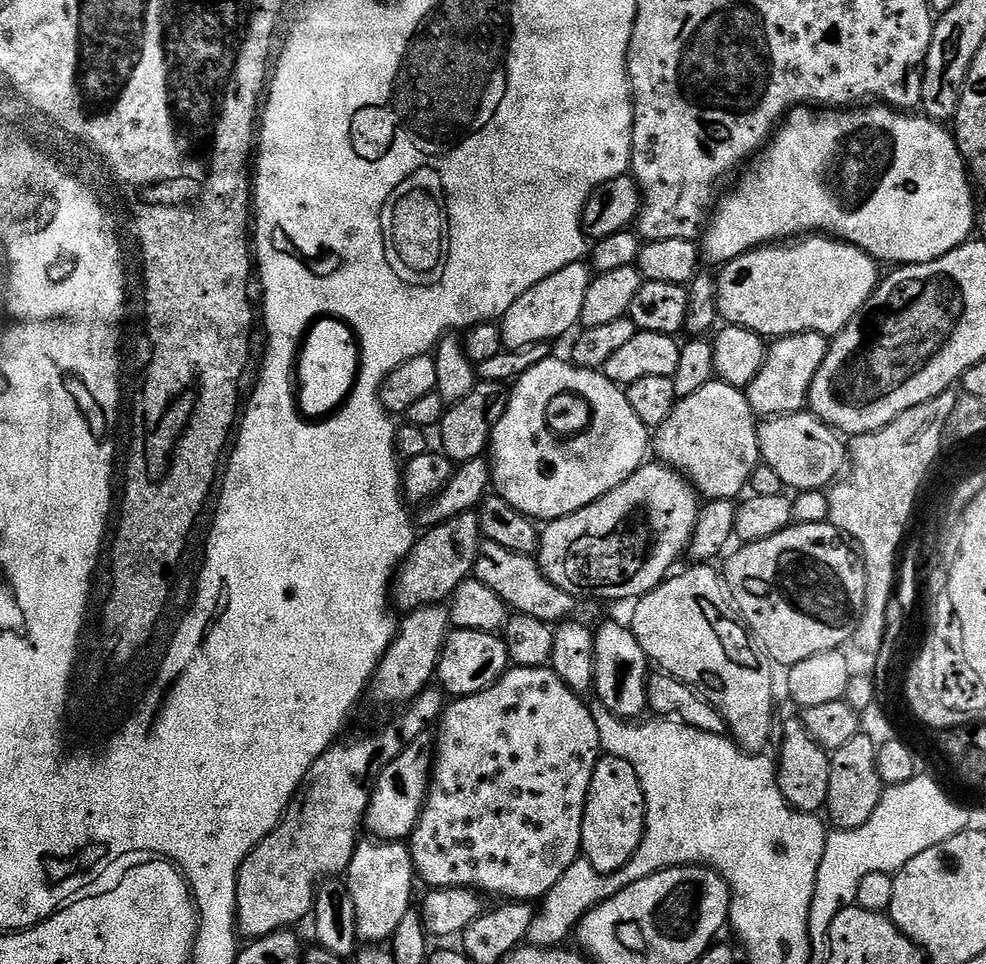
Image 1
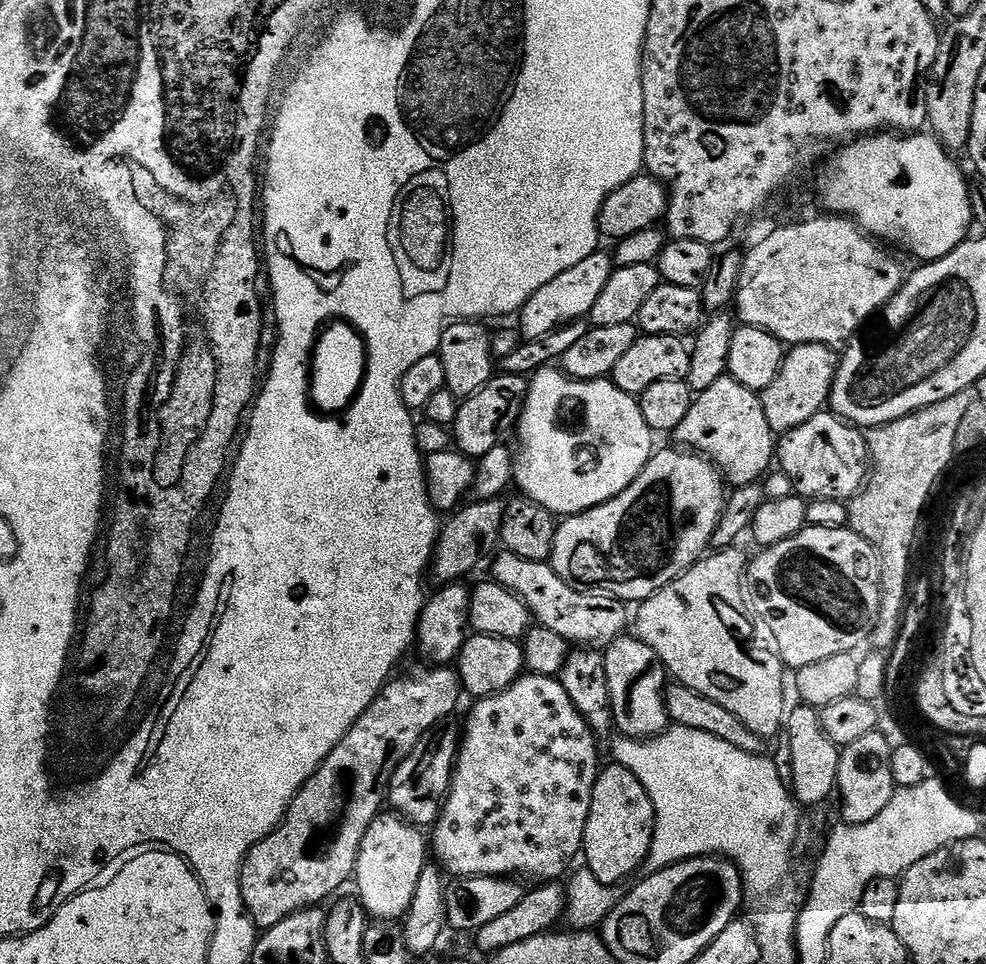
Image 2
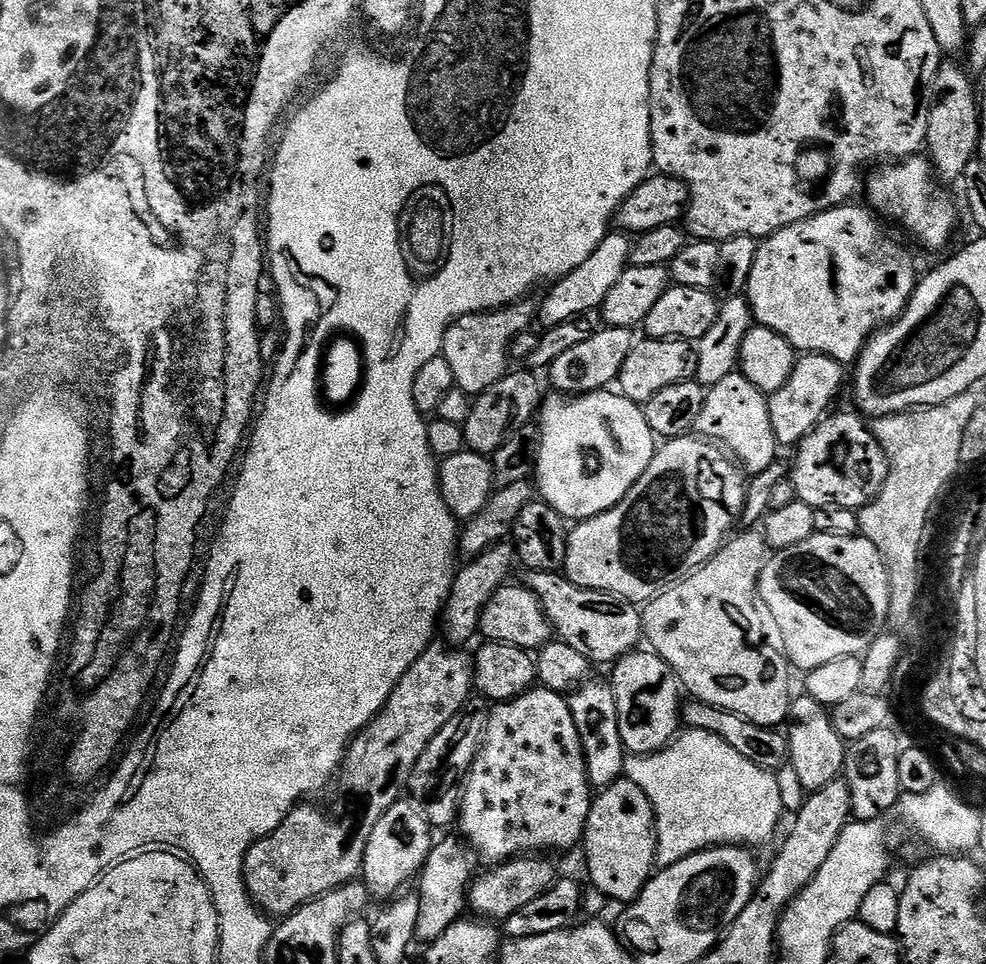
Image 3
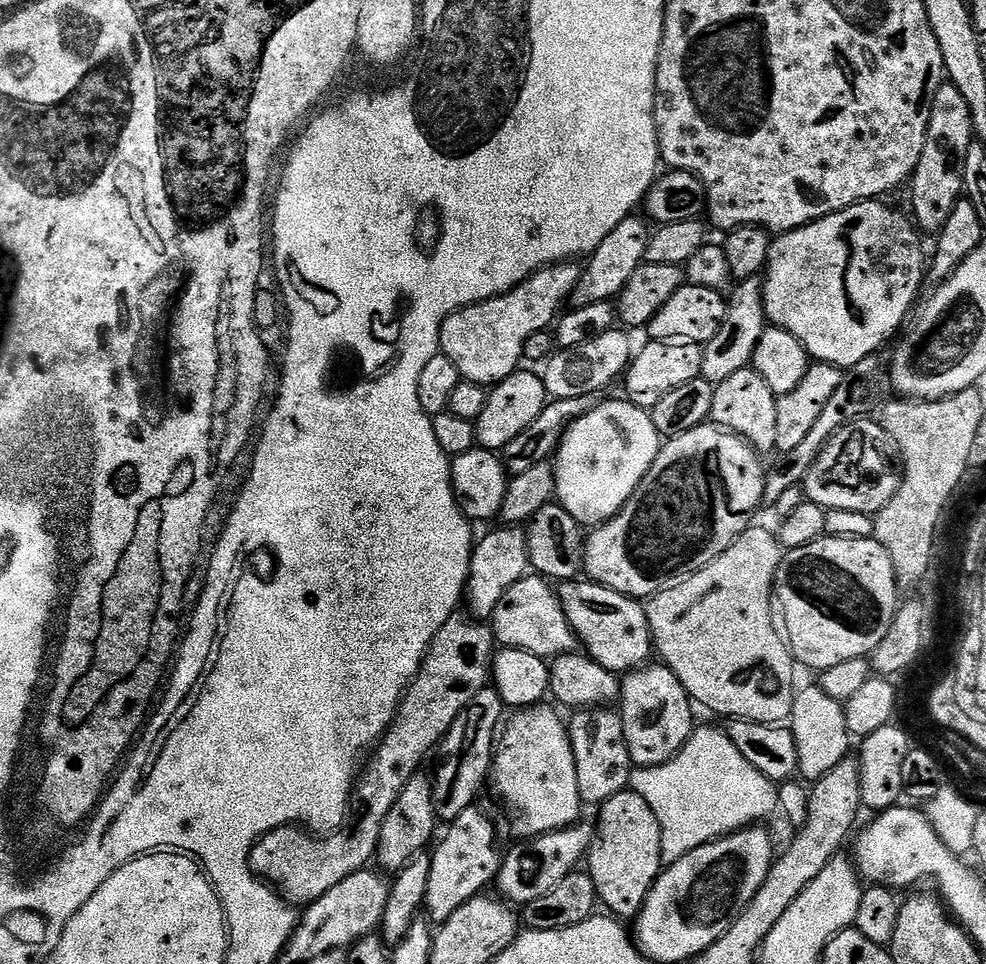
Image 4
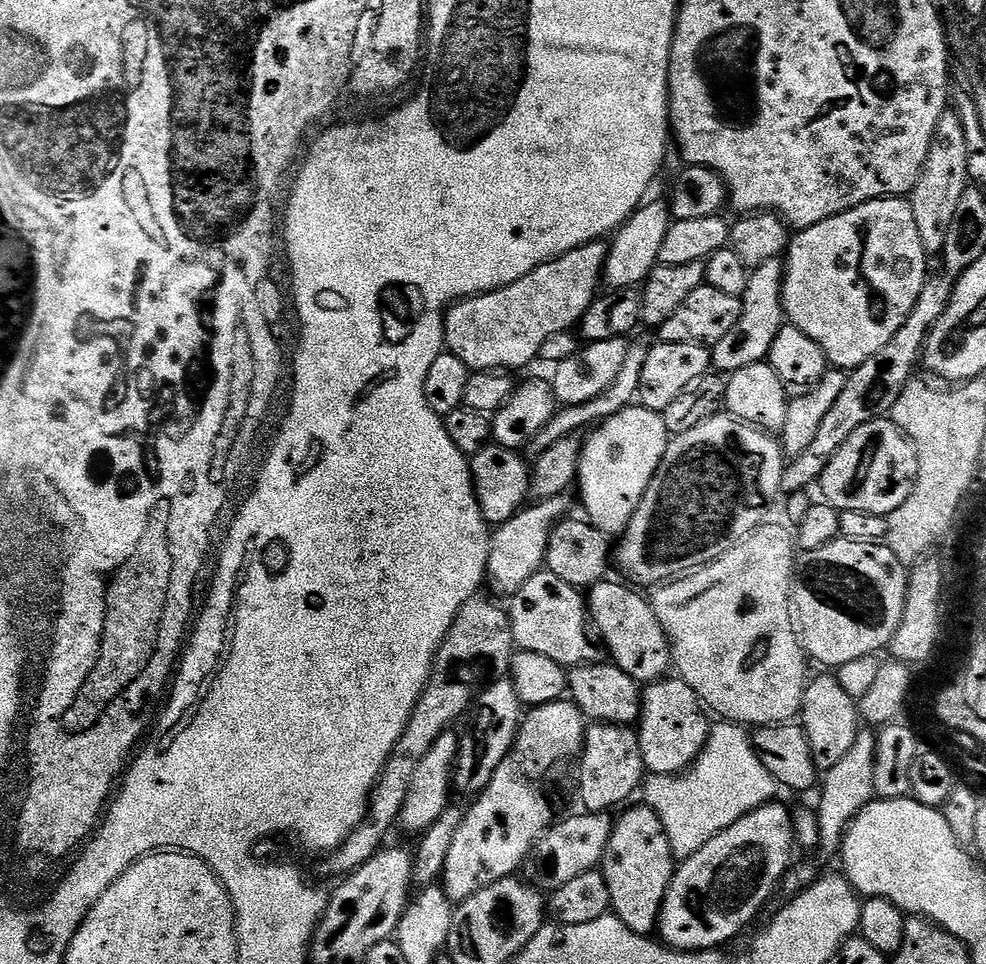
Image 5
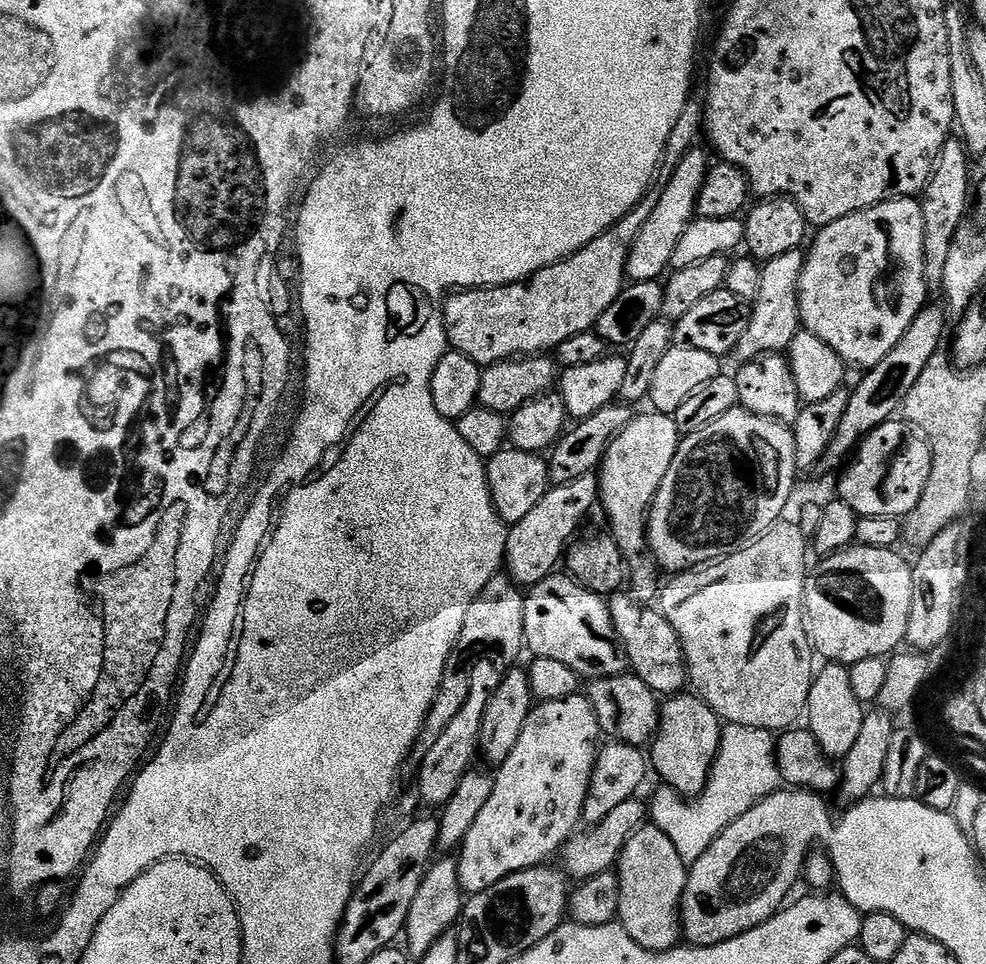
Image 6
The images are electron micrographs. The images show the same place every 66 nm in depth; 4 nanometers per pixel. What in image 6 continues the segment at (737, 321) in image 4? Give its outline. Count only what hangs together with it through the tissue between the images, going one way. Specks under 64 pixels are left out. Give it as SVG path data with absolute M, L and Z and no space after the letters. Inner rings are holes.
M797 250L778 254L778 258L767 261L760 269L760 289L750 304L748 325L738 338L734 351L737 361L758 360L761 356L783 353L796 333L801 331L800 322L800 275L804 272L803 251Z

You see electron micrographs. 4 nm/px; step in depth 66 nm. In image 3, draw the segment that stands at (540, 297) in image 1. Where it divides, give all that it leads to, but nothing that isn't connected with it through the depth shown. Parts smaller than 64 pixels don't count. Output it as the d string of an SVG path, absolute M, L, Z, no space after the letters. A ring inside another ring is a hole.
M619 230L609 231L603 242L570 274L561 276L559 280L551 285L548 297L538 304L538 320L544 323L545 329L558 326L567 320L575 320L577 316L585 316L587 312L595 312L600 304L610 294L614 282L622 278L625 268L629 267L628 255L632 252L633 241L625 233Z

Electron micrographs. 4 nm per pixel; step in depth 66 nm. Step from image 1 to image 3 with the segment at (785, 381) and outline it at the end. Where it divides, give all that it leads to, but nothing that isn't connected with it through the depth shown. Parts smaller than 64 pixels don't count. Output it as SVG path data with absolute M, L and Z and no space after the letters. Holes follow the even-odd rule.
M817 352L801 355L788 381L778 391L768 396L770 422L774 426L777 445L799 445L800 441L816 428L816 425L829 415L832 399L846 384L846 368L834 358Z

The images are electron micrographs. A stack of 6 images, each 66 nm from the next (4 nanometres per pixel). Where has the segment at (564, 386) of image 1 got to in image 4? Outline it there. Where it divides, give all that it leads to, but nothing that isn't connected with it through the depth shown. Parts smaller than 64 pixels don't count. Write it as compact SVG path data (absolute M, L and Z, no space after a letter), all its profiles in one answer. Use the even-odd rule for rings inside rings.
M627 398L597 403L595 408L582 414L568 425L559 447L554 453L556 473L555 499L581 526L599 526L614 518L626 506L634 490L646 478L654 458L658 458L662 437L654 426L651 415L645 409L634 406Z

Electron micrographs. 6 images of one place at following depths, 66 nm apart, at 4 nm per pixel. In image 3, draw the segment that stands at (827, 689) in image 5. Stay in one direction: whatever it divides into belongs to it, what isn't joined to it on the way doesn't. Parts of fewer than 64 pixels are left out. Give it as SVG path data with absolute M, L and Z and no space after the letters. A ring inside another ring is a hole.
M800 694L788 706L788 720L788 755L805 793L817 792L822 790L822 786L828 786L830 782L841 779L846 742L840 737L838 730L834 730L829 709L807 694Z

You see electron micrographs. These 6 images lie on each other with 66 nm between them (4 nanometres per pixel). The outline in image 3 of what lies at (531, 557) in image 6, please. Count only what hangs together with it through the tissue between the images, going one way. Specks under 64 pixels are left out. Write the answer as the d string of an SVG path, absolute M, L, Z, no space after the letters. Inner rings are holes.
M501 542L493 544L492 547L485 550L480 556L471 557L468 564L459 569L456 575L452 577L452 592L448 595L442 609L442 632L446 637L447 643L452 646L464 646L468 639L477 635L480 627L480 614L486 602L498 591L503 588L509 579L508 571L514 564L514 548L511 543Z

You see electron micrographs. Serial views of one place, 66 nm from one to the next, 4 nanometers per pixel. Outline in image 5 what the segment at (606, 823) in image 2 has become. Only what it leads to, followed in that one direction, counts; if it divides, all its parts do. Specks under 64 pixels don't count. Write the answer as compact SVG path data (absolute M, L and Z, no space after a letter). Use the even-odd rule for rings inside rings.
M643 802L637 804L637 808L625 807L620 813L625 812L615 817L610 842L604 851L602 871L609 888L611 911L634 934L651 937L660 923L660 911L678 861L672 855L670 838L666 838L658 814Z

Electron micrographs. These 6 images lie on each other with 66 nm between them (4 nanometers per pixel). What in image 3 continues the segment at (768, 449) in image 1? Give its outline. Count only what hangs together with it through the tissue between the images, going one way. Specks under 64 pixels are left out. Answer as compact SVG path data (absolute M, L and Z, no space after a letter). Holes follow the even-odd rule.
M855 411L852 412L825 416L795 449L796 465L791 465L790 479L796 499L806 502L811 508L859 510L884 488L888 477L888 456L878 438L874 438L871 427Z

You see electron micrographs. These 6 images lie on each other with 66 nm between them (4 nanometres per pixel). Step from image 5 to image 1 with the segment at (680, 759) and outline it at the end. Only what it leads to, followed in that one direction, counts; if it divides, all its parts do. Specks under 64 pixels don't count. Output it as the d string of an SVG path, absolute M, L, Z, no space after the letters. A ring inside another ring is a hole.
M627 623L604 624L600 629L597 627L594 633L596 645L595 699L616 716L624 719L643 717L648 708L650 661L642 650L638 638Z

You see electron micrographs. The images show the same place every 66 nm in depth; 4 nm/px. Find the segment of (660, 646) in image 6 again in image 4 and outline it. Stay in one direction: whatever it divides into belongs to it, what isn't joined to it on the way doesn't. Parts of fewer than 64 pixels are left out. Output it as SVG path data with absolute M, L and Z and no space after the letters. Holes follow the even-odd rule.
M584 578L579 582L564 582L559 585L560 605L576 633L583 651L606 670L617 674L634 672L645 667L653 659L654 645L648 621L648 609L641 601L618 594L601 584L593 584Z

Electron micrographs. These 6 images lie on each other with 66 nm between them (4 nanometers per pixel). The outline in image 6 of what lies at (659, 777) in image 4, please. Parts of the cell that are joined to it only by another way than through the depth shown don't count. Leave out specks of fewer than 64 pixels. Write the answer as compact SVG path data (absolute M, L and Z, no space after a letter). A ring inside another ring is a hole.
M725 723L720 734L720 749L708 784L701 796L689 802L670 787L660 789L650 800L650 820L670 842L687 865L693 864L746 810L765 800L781 787L780 767L776 765L776 740L765 728L751 728Z

